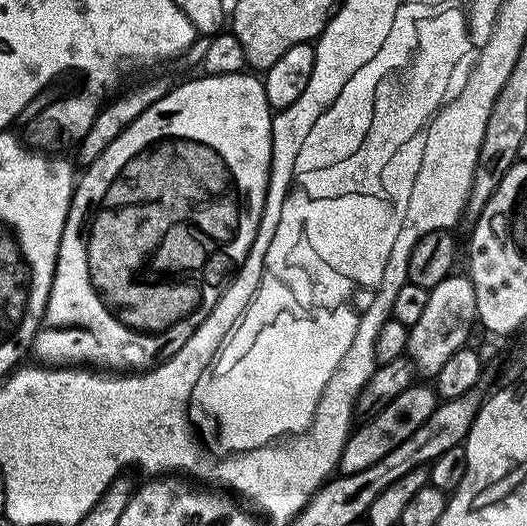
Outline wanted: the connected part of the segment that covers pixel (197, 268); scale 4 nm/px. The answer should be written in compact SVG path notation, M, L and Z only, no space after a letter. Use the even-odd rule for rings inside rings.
M242 73L242 74L239 74L239 75L206 75L206 74L202 74L202 75L201 75L201 76L200 76L200 78L201 78L201 79L193 79L193 80L191 80L191 81L190 81L190 83L181 83L181 84L179 84L179 85L178 85L178 87L177 87L177 88L175 88L175 89L174 89L174 91L173 91L173 88L172 88L172 89L169 89L169 90L166 90L166 93L165 93L165 95L164 95L164 96L163 96L163 97L162 97L162 99L160 99L160 100L159 100L159 101L155 101L155 102L154 102L154 103L152 103L152 105L151 105L151 106L150 106L150 107L148 107L148 108L147 108L147 109L146 109L146 110L145 110L145 111L144 111L144 112L143 112L143 113L139 113L139 117L135 117L135 121L131 121L131 125L127 125L127 126L126 126L126 127L124 127L124 128L123 128L123 130L121 130L121 132L120 132L120 133L119 133L119 137L115 137L115 141L111 141L111 145L107 145L107 149L103 149L103 153L99 153L99 157L98 157L98 158L97 158L97 160L96 160L96 161L94 161L94 163L90 163L90 164L88 164L88 166L86 166L86 167L85 167L85 168L84 168L84 170L82 170L82 171L85 171L85 172L83 172L83 173L82 173L82 175L81 175L81 177L80 177L80 175L79 175L79 178L78 178L78 179L77 179L77 180L76 180L76 183L75 183L75 186L74 186L74 189L73 189L73 199L72 199L72 200L71 200L71 202L70 202L70 203L69 203L69 212L68 212L68 213L67 213L67 215L66 215L66 217L65 217L65 228L63 228L63 229L62 229L62 233L61 233L61 240L60 240L60 241L59 241L59 253L58 253L58 254L57 254L57 264L56 264L56 265L55 265L55 271L54 271L54 273L53 273L53 284L52 284L52 285L51 285L51 291L50 291L50 293L49 293L49 300L48 300L48 301L47 301L47 305L46 305L46 306L45 306L45 317L44 317L44 322L45 322L45 323L46 323L46 324L48 324L48 326L49 326L49 323L50 323L50 325L51 325L51 326L53 326L53 327L82 327L82 329L83 329L83 330L85 330L85 331L90 331L90 333L91 333L91 334L93 334L93 335L45 335L45 334L46 334L46 333L39 333L39 334L37 334L37 335L36 335L36 337L34 337L34 338L33 338L33 344L32 344L32 346L31 346L31 355L34 355L34 357L35 357L35 358L37 358L37 359L34 359L34 360L36 360L36 362L37 362L37 363L38 363L38 364L41 364L41 365L88 365L88 366L89 366L89 367L90 367L90 368L93 368L93 369L111 369L111 368L107 368L107 367L114 367L114 369L115 369L115 370L117 370L117 371L114 371L114 372L117 372L117 373L129 373L129 372L133 372L133 373L141 373L141 372L144 372L144 371L145 371L145 370L146 370L146 369L152 369L152 368L154 368L154 367L156 367L156 366L157 366L157 364L158 364L158 363L160 363L160 362L162 362L162 361L164 361L164 360L166 360L166 359L170 359L170 358L171 358L171 356L173 356L173 354L174 354L174 353L175 353L175 352L177 352L177 351L178 351L178 350L179 350L179 349L183 349L183 345L184 345L184 344L185 344L185 343L186 343L186 342L187 342L187 340L188 340L188 339L189 339L189 338L190 338L190 337L191 337L191 333L195 333L195 329L199 329L199 325L203 325L203 321L204 321L204 320L205 320L205 319L206 319L206 317L207 317L207 316L208 316L208 315L209 315L209 314L210 314L210 313L211 313L211 312L213 312L213 310L214 310L214 309L215 309L215 305L216 305L216 304L217 304L217 303L218 303L218 302L219 302L219 301L220 301L220 300L221 300L221 292L222 292L222 291L224 291L224 290L225 290L225 288L226 288L226 286L227 286L227 284L228 284L228 283L229 283L229 282L230 282L230 279L231 279L231 276L232 276L232 275L233 275L233 274L234 274L234 272L236 272L236 271L237 271L237 270L238 270L238 268L240 268L240 266L241 266L241 264L242 264L242 263L244 263L244 261L245 261L245 258L246 258L246 257L248 257L248 256L249 256L249 250L250 250L250 249L251 249L251 245L252 245L252 244L253 244L253 242L254 242L254 241L255 241L255 237L256 237L256 236L257 236L257 230L258 230L258 229L259 229L259 225L260 225L260 224L261 224L261 214L262 214L262 213L263 213L263 209L264 209L264 208L265 208L265 194L267 194L267 192L269 192L269 168L270 168L270 167L272 167L272 165L273 165L273 116L274 116L274 112L273 112L273 111L272 111L272 110L271 110L271 108L270 108L270 105L269 105L269 102L268 102L268 101L267 101L267 93L266 93L266 92L265 92L265 84L264 84L264 82L262 82L262 80L261 80L261 79L260 79L260 78L258 78L258 76L257 76L257 75L256 75L256 74L253 74L253 73Z

